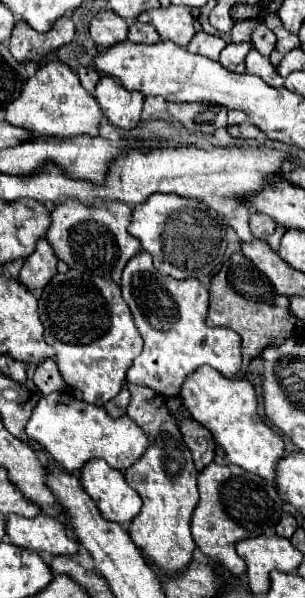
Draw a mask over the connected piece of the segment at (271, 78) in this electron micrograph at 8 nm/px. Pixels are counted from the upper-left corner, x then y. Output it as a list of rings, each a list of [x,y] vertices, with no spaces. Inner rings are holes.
[[[252,48],[246,56],[246,72],[260,76],[266,84],[270,84],[274,88],[280,88],[284,84],[284,78],[276,72],[276,68],[270,64],[270,60],[266,56],[262,56],[256,48]]]

